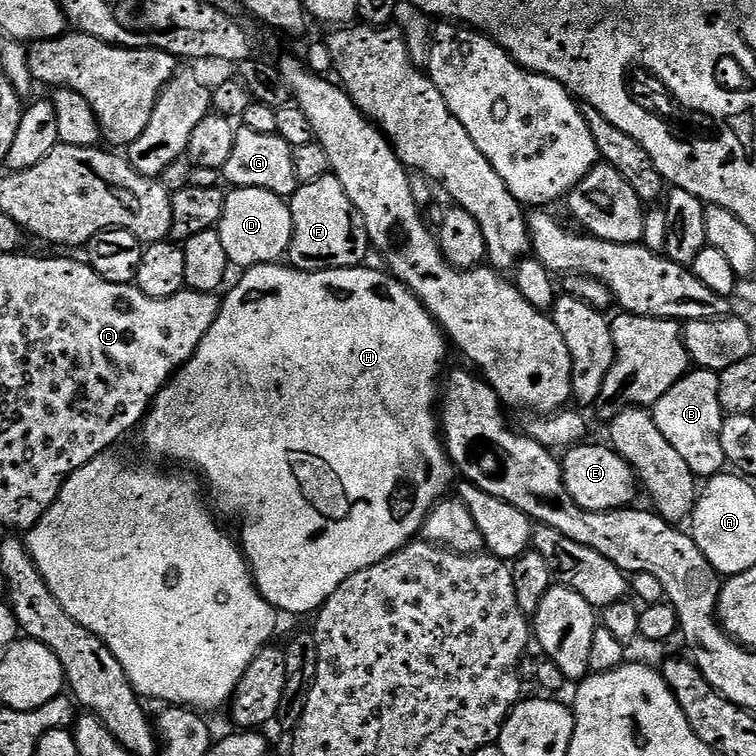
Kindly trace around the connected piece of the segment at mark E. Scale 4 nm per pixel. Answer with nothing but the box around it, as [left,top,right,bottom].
[562,442,638,512]

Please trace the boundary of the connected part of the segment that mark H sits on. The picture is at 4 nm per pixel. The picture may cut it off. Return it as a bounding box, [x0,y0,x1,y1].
[142,262,454,616]

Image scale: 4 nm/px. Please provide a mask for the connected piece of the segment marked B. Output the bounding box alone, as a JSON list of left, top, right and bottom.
[651,370,726,478]

